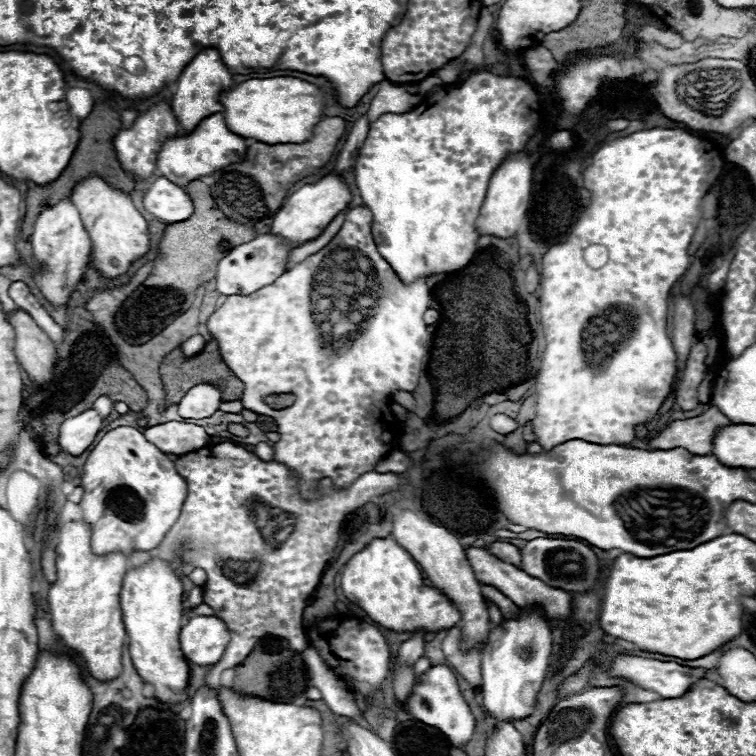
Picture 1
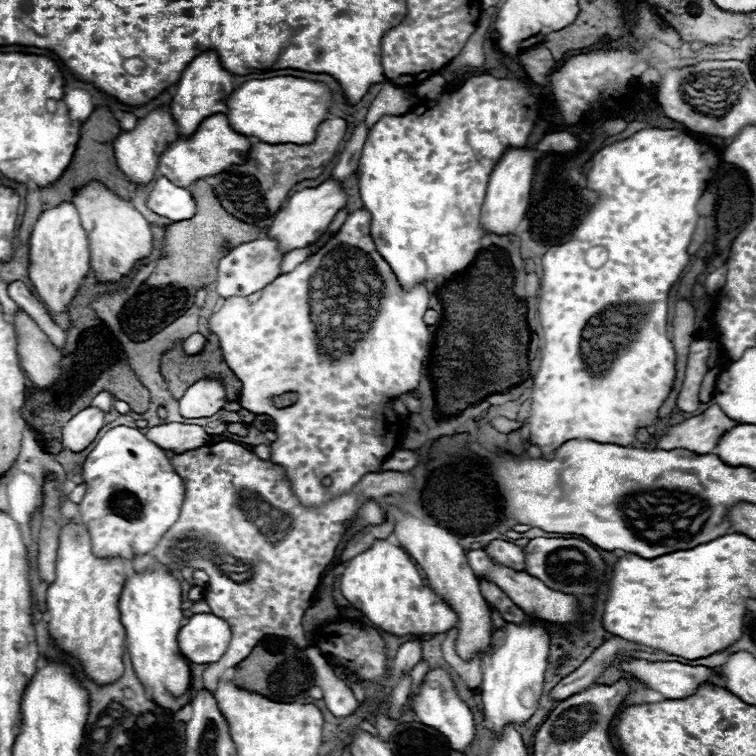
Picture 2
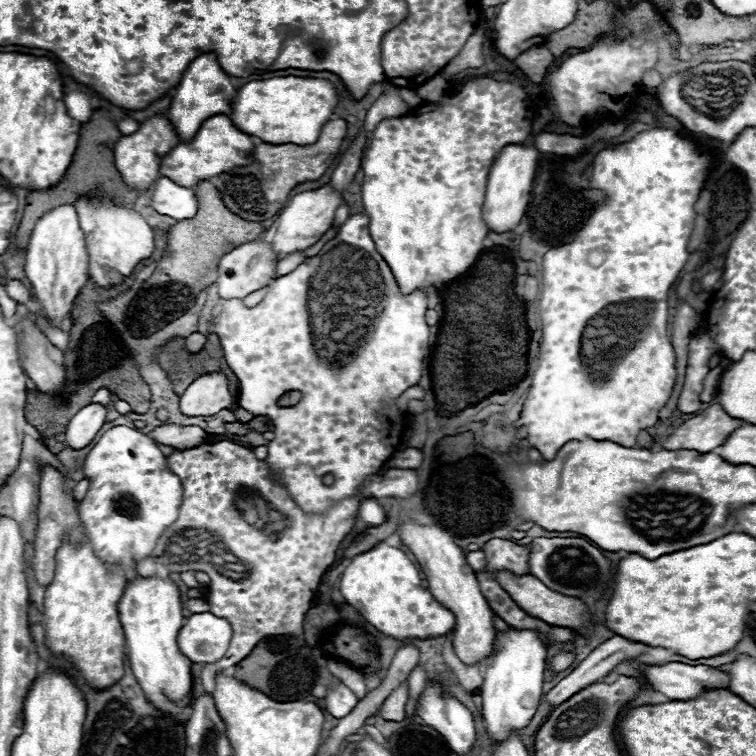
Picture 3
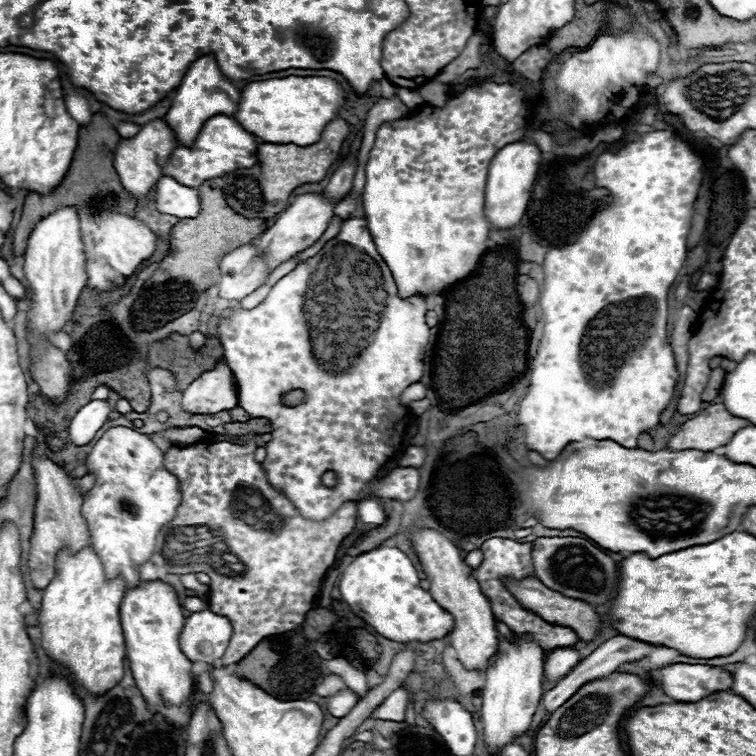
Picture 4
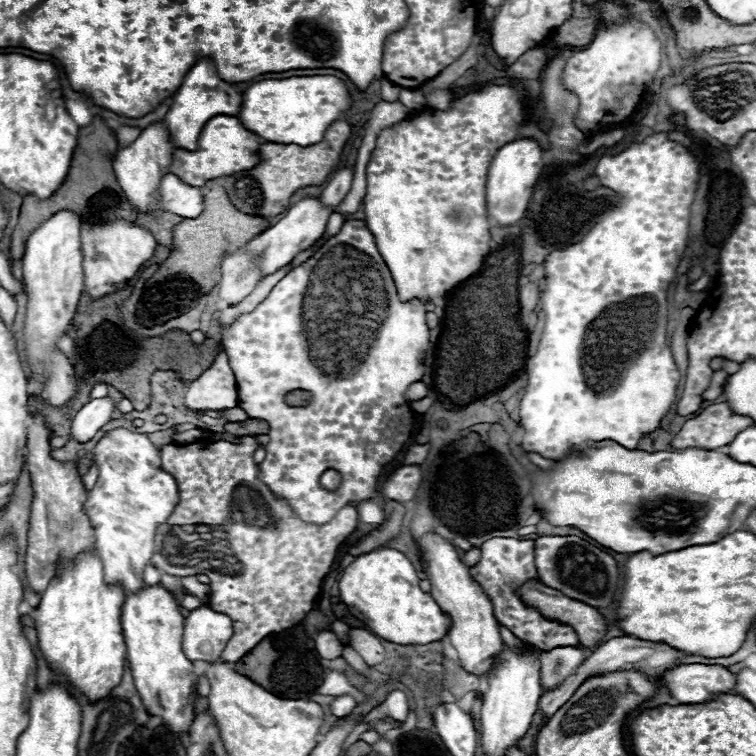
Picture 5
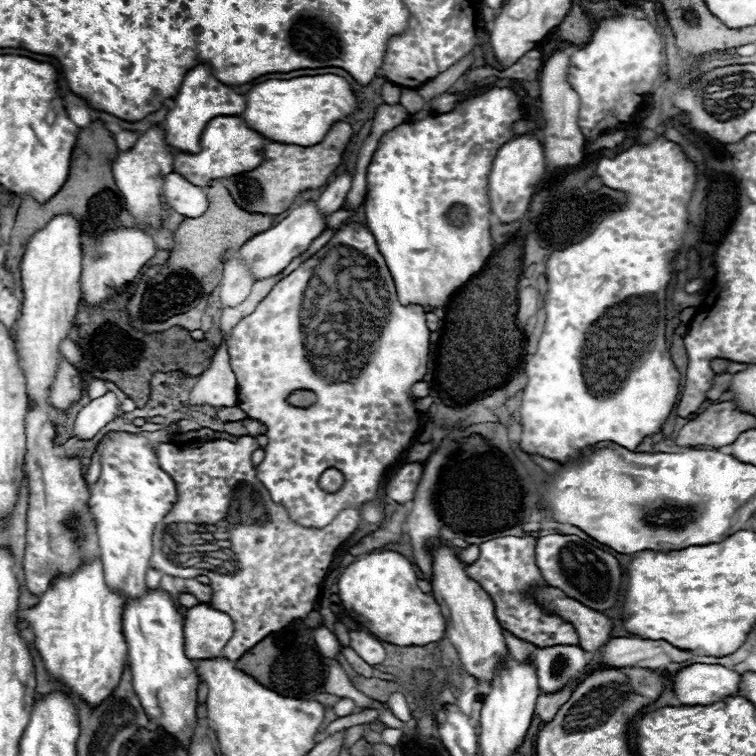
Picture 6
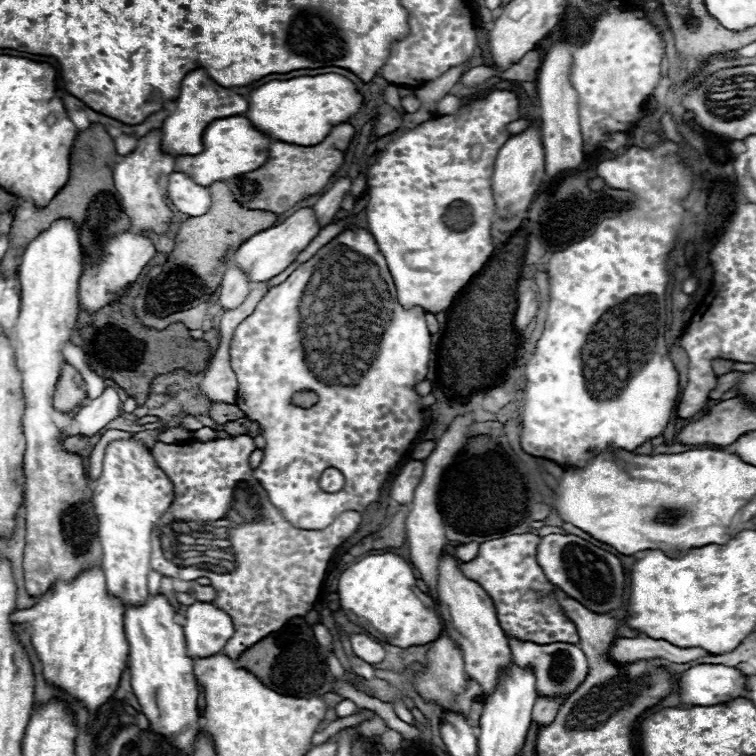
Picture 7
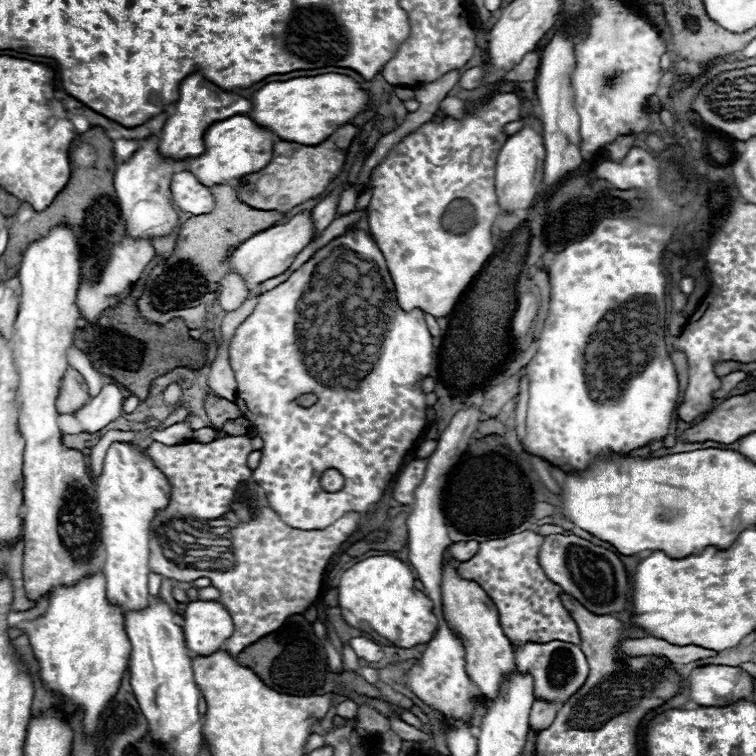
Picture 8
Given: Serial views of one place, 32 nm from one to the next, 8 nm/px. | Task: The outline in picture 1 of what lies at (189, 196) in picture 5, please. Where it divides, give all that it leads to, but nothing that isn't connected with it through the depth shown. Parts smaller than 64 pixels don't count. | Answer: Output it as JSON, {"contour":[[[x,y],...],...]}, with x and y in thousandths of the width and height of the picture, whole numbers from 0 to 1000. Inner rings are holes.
{"contour":[[[217,233],[204,238],[190,257],[190,275],[217,296],[241,294],[254,286],[254,265],[249,257]]]}

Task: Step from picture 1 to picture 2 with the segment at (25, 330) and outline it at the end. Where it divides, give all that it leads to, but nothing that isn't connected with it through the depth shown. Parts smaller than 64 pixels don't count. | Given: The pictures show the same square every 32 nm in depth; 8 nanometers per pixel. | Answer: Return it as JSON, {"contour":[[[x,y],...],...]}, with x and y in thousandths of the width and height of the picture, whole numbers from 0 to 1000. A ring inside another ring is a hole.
{"contour":[[[24,413],[16,423],[21,434],[21,466],[34,497],[50,511],[71,511],[79,500],[79,466],[63,444],[34,415]]]}

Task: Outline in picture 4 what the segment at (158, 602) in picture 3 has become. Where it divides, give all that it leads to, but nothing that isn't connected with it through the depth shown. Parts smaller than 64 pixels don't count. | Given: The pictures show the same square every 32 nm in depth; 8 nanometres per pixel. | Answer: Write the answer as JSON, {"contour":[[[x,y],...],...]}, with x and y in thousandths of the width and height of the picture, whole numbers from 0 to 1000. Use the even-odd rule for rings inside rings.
{"contour":[[[185,767],[180,778],[167,780],[159,796],[159,825],[167,844],[167,868],[190,926],[230,960],[246,963],[251,955],[249,939],[254,937],[259,894],[254,892],[254,876],[241,865],[235,852],[243,828],[235,783],[214,767]]]}

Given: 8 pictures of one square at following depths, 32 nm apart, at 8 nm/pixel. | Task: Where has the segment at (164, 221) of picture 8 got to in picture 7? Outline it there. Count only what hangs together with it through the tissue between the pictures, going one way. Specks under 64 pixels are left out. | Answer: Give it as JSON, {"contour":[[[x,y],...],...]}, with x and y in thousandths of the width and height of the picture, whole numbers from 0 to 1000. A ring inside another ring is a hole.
{"contour":[[[198,172],[193,180],[183,183],[180,196],[161,206],[151,217],[151,243],[161,267],[161,278],[172,286],[175,302],[180,307],[220,307],[222,294],[228,288],[228,278],[222,265],[217,262],[217,246],[222,241],[222,230],[230,225],[230,206],[214,198],[214,175]]]}

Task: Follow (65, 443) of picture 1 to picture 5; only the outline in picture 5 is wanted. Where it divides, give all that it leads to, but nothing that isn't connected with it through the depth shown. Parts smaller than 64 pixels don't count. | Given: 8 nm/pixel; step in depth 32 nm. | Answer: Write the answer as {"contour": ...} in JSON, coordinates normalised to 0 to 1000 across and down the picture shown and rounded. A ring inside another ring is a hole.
{"contour":[[[146,524],[130,526],[130,529],[119,529],[98,550],[93,579],[101,582],[101,585],[116,585],[116,582],[122,582],[124,574],[140,558],[148,556],[151,542],[153,542],[153,534],[151,534],[151,529]]]}

